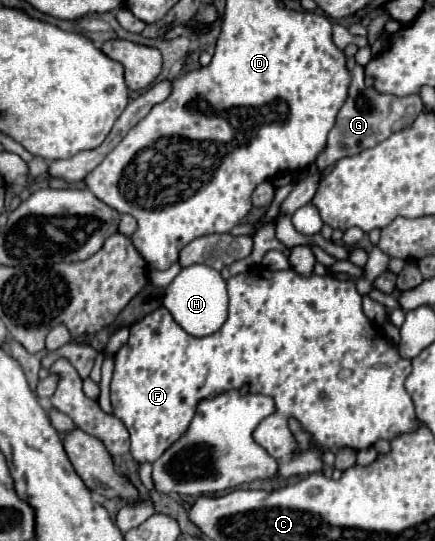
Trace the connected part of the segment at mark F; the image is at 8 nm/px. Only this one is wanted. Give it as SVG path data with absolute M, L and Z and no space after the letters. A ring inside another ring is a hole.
M253 269L253 271L245 271L245 273L239 273L239 275L231 277L227 281L227 291L229 291L229 317L217 333L207 335L207 337L193 337L193 335L185 333L175 323L175 319L171 317L171 313L165 307L159 307L157 311L149 313L143 321L135 323L131 327L129 341L115 353L115 373L113 373L113 381L111 381L111 407L113 407L113 415L119 417L125 423L127 431L131 433L131 455L137 463L157 461L163 455L163 451L169 445L173 445L173 441L177 441L177 437L181 437L181 433L185 433L185 429L189 427L189 421L193 419L193 413L195 413L199 401L215 397L217 393L225 393L229 389L241 389L243 385L249 385L253 393L269 395L277 401L277 413L273 413L273 417L267 417L265 421L261 421L261 425L257 427L255 437L257 437L257 443L261 447L265 447L269 453L273 453L273 457L281 457L279 477L317 473L317 471L323 469L321 457L317 457L317 449L309 449L309 453L301 453L301 457L289 457L289 453L293 453L293 437L289 437L289 429L285 429L285 417L297 417L301 421L301 425L305 425L305 429L309 429L309 433L313 433L313 437L317 437L317 443L321 445L321 449L329 449L333 453L337 453L341 447L351 447L355 451L367 449L377 439L393 439L397 433L407 433L409 429L417 427L413 401L411 401L409 393L405 391L405 387L403 387L403 383L409 375L409 369L411 369L411 361L401 359L397 349L393 345L389 345L385 341L385 337L381 335L381 331L377 333L375 325L365 317L363 309L359 307L361 299L359 299L359 293L357 293L353 281L337 281L333 277L319 277L319 275L303 277L303 275L295 273L293 269L287 269L287 271Z

